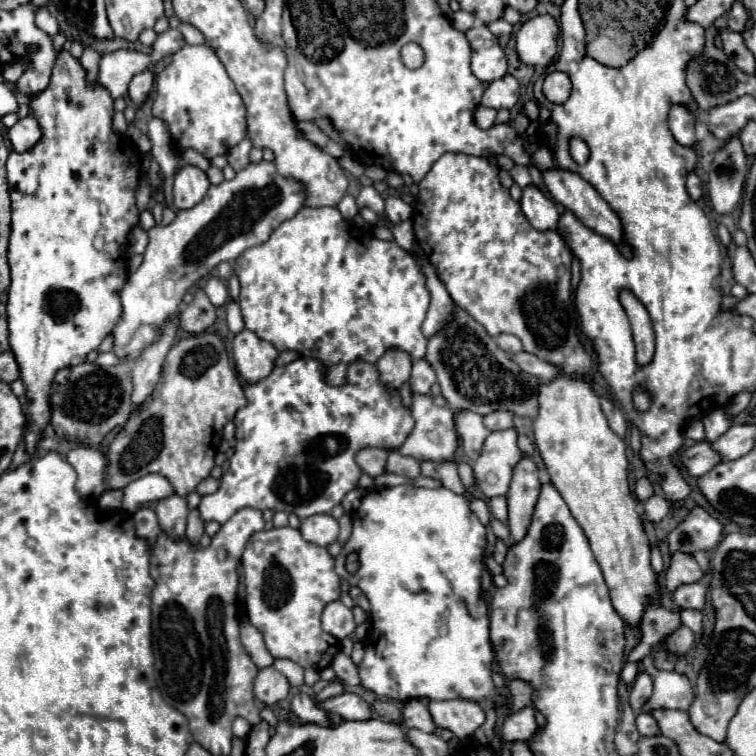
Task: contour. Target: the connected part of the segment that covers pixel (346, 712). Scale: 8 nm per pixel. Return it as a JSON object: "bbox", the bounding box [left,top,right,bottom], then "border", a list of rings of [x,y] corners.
{"bbox":[323,693,371,719],"border":[[[345,693],[333,699],[323,701],[323,709],[331,713],[339,713],[345,719],[369,719],[371,717],[371,707],[367,701],[363,701],[355,693]]]}

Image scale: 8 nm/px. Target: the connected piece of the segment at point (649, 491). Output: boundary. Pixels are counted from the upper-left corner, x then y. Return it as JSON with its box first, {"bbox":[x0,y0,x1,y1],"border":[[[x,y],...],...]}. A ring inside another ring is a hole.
{"bbox":[635,477,653,501],"border":[[[645,477],[639,479],[635,485],[635,497],[639,501],[647,501],[651,495],[653,495],[653,485],[649,483],[649,479],[645,479]]]}

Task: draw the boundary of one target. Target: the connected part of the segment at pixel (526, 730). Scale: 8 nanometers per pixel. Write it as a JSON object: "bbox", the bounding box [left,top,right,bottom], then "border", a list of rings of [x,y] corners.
{"bbox":[503,707,539,741],"border":[[[525,707],[525,709],[513,713],[503,723],[503,739],[507,739],[507,741],[529,741],[537,729],[539,729],[539,725],[535,721],[535,709]]]}

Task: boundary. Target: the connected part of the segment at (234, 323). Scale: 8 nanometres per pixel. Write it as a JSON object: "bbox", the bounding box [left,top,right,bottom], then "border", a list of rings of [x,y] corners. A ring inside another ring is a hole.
{"bbox":[227,299,243,333],"border":[[[231,299],[227,305],[227,325],[231,329],[231,333],[239,333],[243,329],[243,317],[241,317],[241,307],[235,299]]]}

